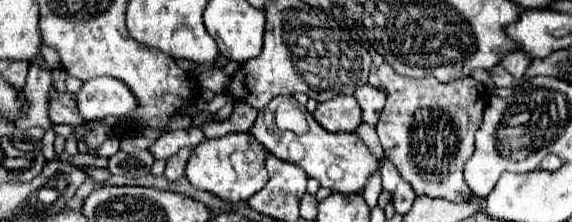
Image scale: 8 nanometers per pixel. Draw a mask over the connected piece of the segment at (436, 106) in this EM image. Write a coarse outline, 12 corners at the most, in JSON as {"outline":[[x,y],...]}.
{"outline":[[377,76],[385,156],[415,194],[469,200],[489,90]]}

